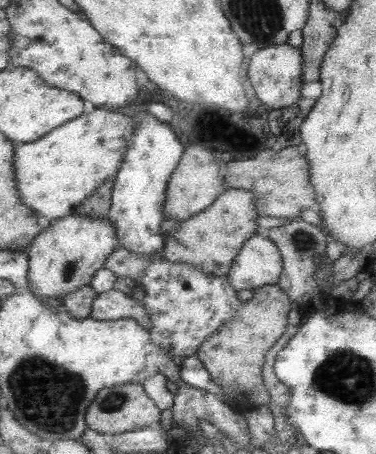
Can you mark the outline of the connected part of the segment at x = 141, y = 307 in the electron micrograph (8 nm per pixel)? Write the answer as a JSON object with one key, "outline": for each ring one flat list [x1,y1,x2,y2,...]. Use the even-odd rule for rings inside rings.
{"outline":[[109,290,98,295,94,301,92,318,101,321,115,321,132,318,146,330,152,328,152,317,148,314,147,306,144,301,131,298,120,290]]}

